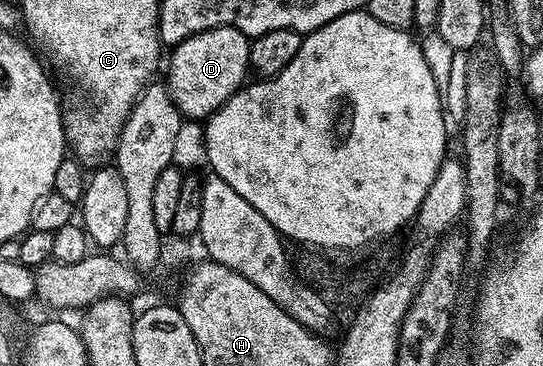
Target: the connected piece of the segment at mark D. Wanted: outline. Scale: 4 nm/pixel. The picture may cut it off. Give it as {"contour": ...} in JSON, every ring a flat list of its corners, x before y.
{"contour":[[231,25,192,35,188,39,184,39,179,45,173,46,171,53,174,53,170,57,170,77,174,80,172,96,178,104,178,108,187,118,205,119,209,117,233,93,237,93,247,80,246,73,248,74,250,69,250,41,239,29,233,29]]}

